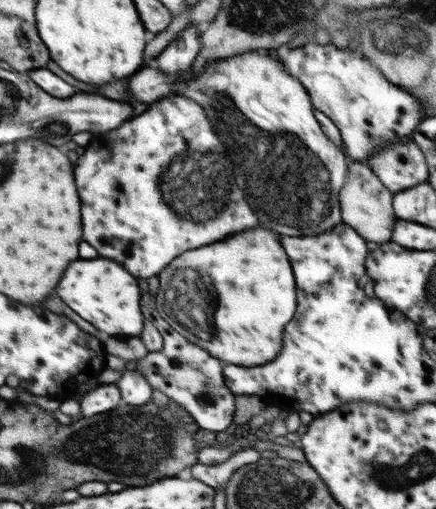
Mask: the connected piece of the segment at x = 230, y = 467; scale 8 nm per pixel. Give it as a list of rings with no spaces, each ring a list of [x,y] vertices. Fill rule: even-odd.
[[[245,449],[234,452],[229,459],[222,463],[205,465],[200,462],[192,465],[192,477],[206,483],[216,491],[225,487],[232,474],[240,467],[254,463],[261,458],[260,452],[256,449]]]

